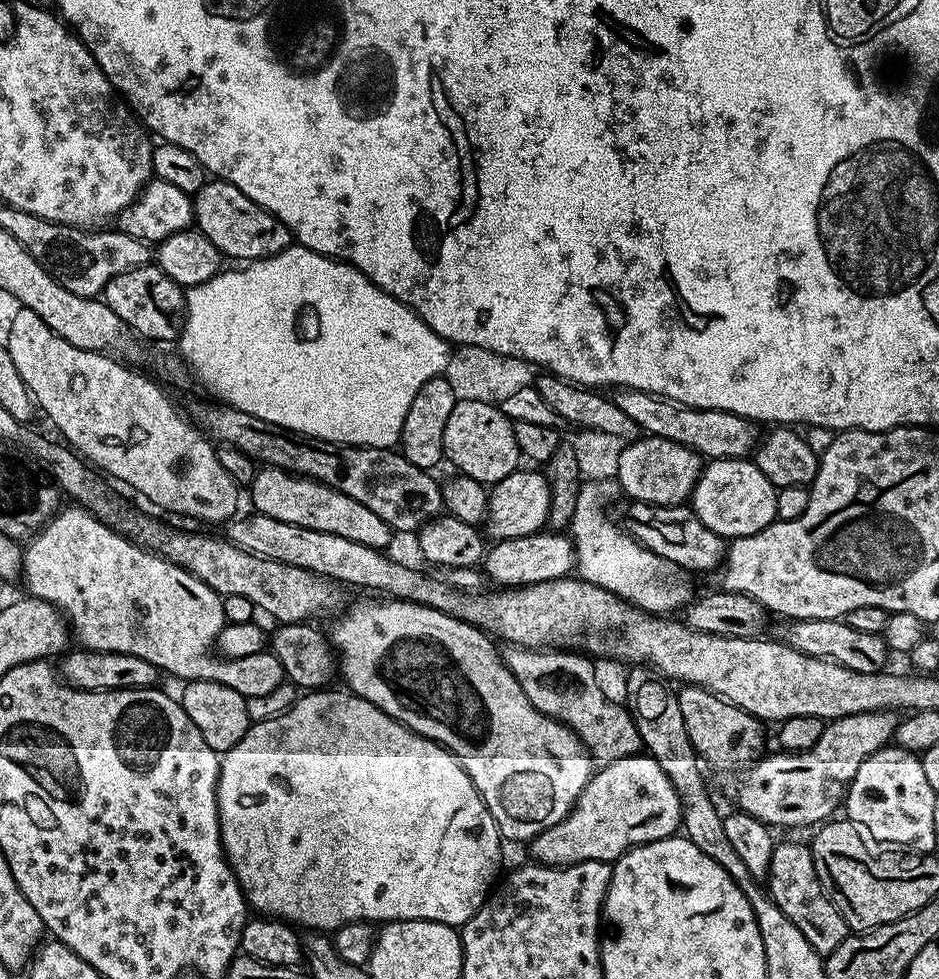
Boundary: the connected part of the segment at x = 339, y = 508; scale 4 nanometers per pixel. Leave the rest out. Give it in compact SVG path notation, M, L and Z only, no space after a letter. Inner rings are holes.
M261 467L252 483L250 495L252 495L252 504L256 507L253 509L259 515L278 518L278 522L290 522L290 526L306 526L306 530L322 530L326 534L339 534L342 538L350 538L350 542L362 542L362 546L381 550L387 549L387 544L391 542L392 536L394 537L394 529L391 526L382 522L382 518L378 518L374 510L366 510L362 502L354 502L350 494L342 494L330 486L321 484L318 480L309 480L307 476L294 476L281 468Z

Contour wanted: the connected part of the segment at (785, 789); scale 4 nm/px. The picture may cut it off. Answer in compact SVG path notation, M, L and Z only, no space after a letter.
M895 711L850 714L825 723L822 738L818 738L818 742L814 742L810 750L801 752L780 750L777 751L777 756L765 755L755 764L747 765L743 770L727 773L728 785L725 786L724 792L736 803L735 807L739 811L758 818L763 824L773 829L808 827L811 829L813 826L823 825L829 818L837 815L836 807L839 809L845 803L848 787L854 782L854 776L858 773L862 762L895 737L897 723L898 716Z

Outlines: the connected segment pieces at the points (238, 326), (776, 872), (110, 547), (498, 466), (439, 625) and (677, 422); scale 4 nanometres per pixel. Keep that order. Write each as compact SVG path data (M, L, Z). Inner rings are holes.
M293 246L282 250L273 256L267 256L265 260L251 261L241 272L228 272L222 270L214 278L210 278L206 282L202 282L198 286L187 289L186 292L186 311L184 313L184 329L181 330L178 337L178 345L180 344L179 355L185 365L190 369L191 375L201 380L210 391L214 392L219 401L226 403L231 408L242 410L246 414L250 414L254 418L262 418L262 422L270 422L274 426L286 429L287 432L294 432L298 436L311 436L313 440L325 440L331 444L354 444L361 448L391 448L395 449L400 442L400 435L402 434L402 426L406 422L406 414L410 411L410 402L414 402L418 390L422 390L422 386L426 386L426 382L430 382L430 378L435 376L445 375L445 368L447 366L450 345L448 341L444 340L438 334L434 334L434 330L430 330L430 326L426 326L426 322L422 322L422 318L418 318L418 314L412 308L407 308L402 302L398 302L398 298L394 298L390 294L386 294L386 290L382 290L374 282L370 282L370 278L366 278L366 274L362 274L352 264L345 264L339 260L332 260L328 256L318 254L309 248L301 248Z
M796 840L777 843L774 854L770 858L770 866L766 877L766 891L772 901L798 926L799 932L814 946L821 958L827 958L850 935L846 918L838 914L834 902L824 892L822 882L818 878L818 870L814 870L814 858L811 847L807 843L799 844Z
M79 506L61 507L56 515L27 541L23 549L22 584L28 587L29 597L45 600L63 612L70 625L71 635L81 649L89 652L117 652L146 658L161 673L169 672L180 682L209 680L222 682L230 690L238 690L245 698L270 694L285 683L282 662L271 650L246 654L246 658L229 660L214 651L220 629L224 627L224 601L206 582L194 578L182 566L163 556L141 548L133 540L118 534L98 517Z
M457 400L446 422L444 454L447 463L452 463L457 473L474 478L479 484L498 483L517 471L519 464L516 463L522 460L512 425L513 421L501 414L495 403Z
M370 599L374 600L364 600L361 604L354 605L352 609L349 607L347 611L337 615L331 621L333 624L332 632L330 631L330 643L338 657L339 675L341 677L344 675L344 680L348 683L345 684L347 691L351 692L353 696L360 696L366 702L378 706L378 710L390 714L390 718L394 718L399 724L406 725L412 732L417 732L419 736L424 736L427 740L441 744L442 747L453 752L460 765L466 770L466 774L470 774L470 782L474 782L482 802L486 802L500 835L505 841L524 840L524 842L531 842L538 834L550 830L550 826L562 822L562 818L566 818L578 802L578 798L584 792L586 782L594 771L593 757L584 747L584 743L567 726L544 716L530 702L530 698L526 698L526 694L522 694L522 686L518 686L514 674L510 674L510 670L504 665L503 655L498 651L498 648L496 652L495 646L497 647L497 645L480 629L475 628L472 624L462 622L450 614L442 614L430 606L415 604L409 600Z
M617 388L610 398L618 406L618 410L622 410L622 414L634 418L641 433L678 442L694 450L701 458L709 461L742 460L755 453L758 443L757 425L745 416L709 408L687 408L682 402L633 388Z

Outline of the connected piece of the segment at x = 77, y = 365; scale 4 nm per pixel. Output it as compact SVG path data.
M16 310L13 314L6 343L10 358L14 358L14 366L18 366L18 374L22 374L22 382L26 382L39 411L45 412L53 426L65 436L63 439L101 473L109 472L104 474L113 481L129 484L150 503L180 516L193 516L216 524L219 520L231 521L237 515L242 492L234 478L226 474L222 462L218 462L213 441L195 423L184 421L168 401L167 394L138 372L140 370L133 370L127 363L103 356L101 352L82 352L73 344L63 343L27 310Z

